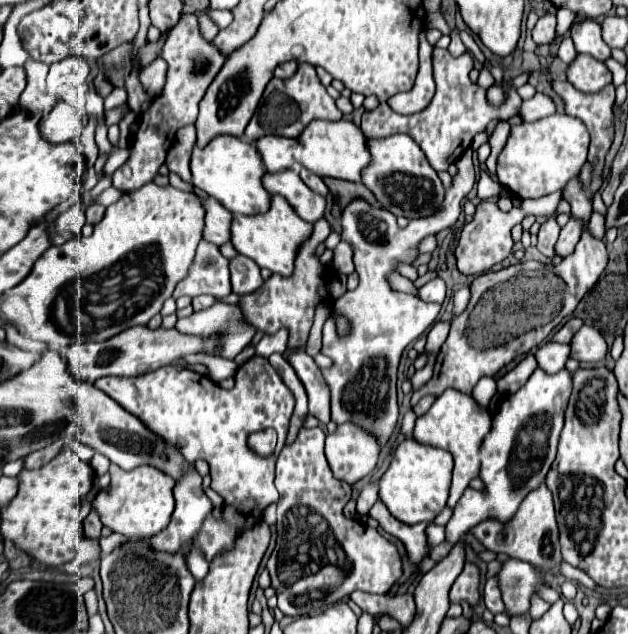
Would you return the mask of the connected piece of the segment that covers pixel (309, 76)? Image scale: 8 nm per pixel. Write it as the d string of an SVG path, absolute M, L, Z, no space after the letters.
M300 64L296 74L288 80L280 80L280 78L272 78L260 98L260 104L250 120L250 124L246 126L246 132L242 136L244 142L248 144L256 144L258 138L274 134L274 136L286 136L286 138L298 138L298 134L302 134L302 130L312 122L312 120L340 120L342 112L336 108L336 102L328 96L326 88L322 86L320 78L316 76L314 66L310 64Z

